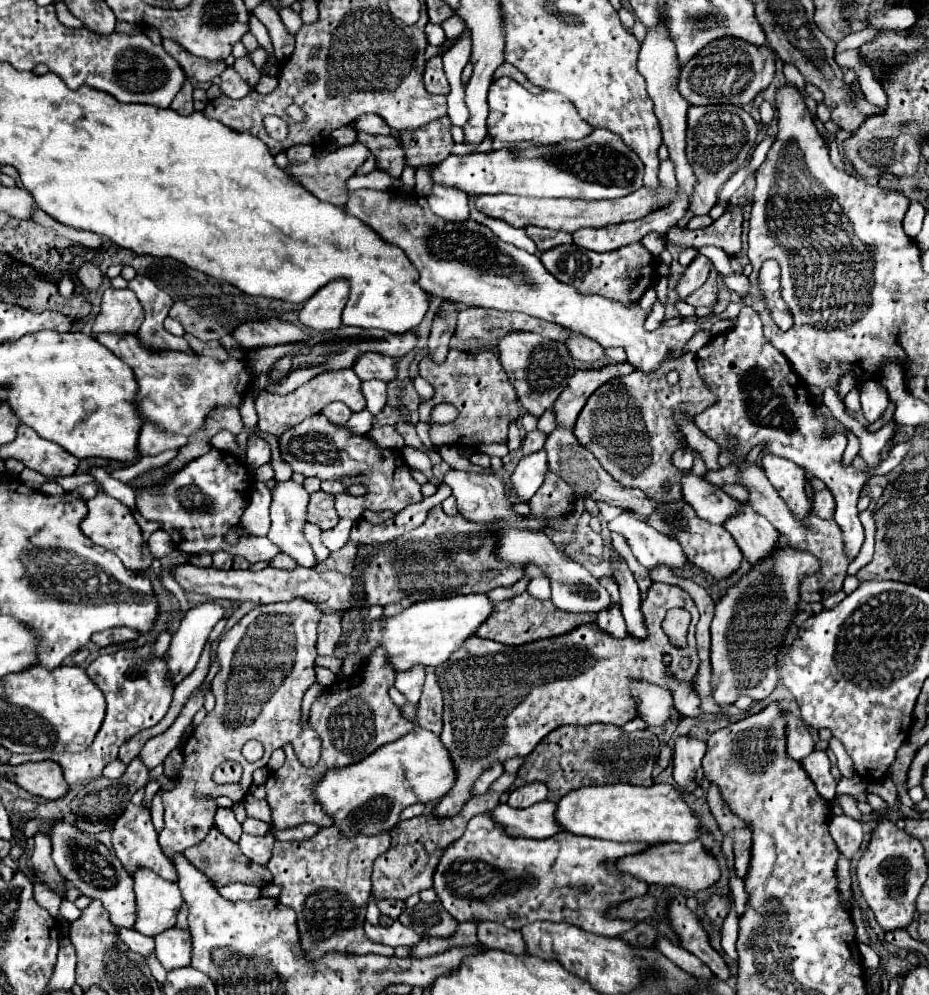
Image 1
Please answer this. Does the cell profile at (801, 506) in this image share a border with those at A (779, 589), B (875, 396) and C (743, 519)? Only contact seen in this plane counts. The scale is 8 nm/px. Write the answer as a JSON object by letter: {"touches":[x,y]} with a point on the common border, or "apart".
{"A":"apart","B":"apart","C":"apart"}

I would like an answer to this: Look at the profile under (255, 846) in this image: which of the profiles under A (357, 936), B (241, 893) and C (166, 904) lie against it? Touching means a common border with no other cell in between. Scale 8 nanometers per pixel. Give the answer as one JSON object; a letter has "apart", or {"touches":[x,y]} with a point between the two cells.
{"A":{"touches":[271,852]},"B":"apart","C":"apart"}

